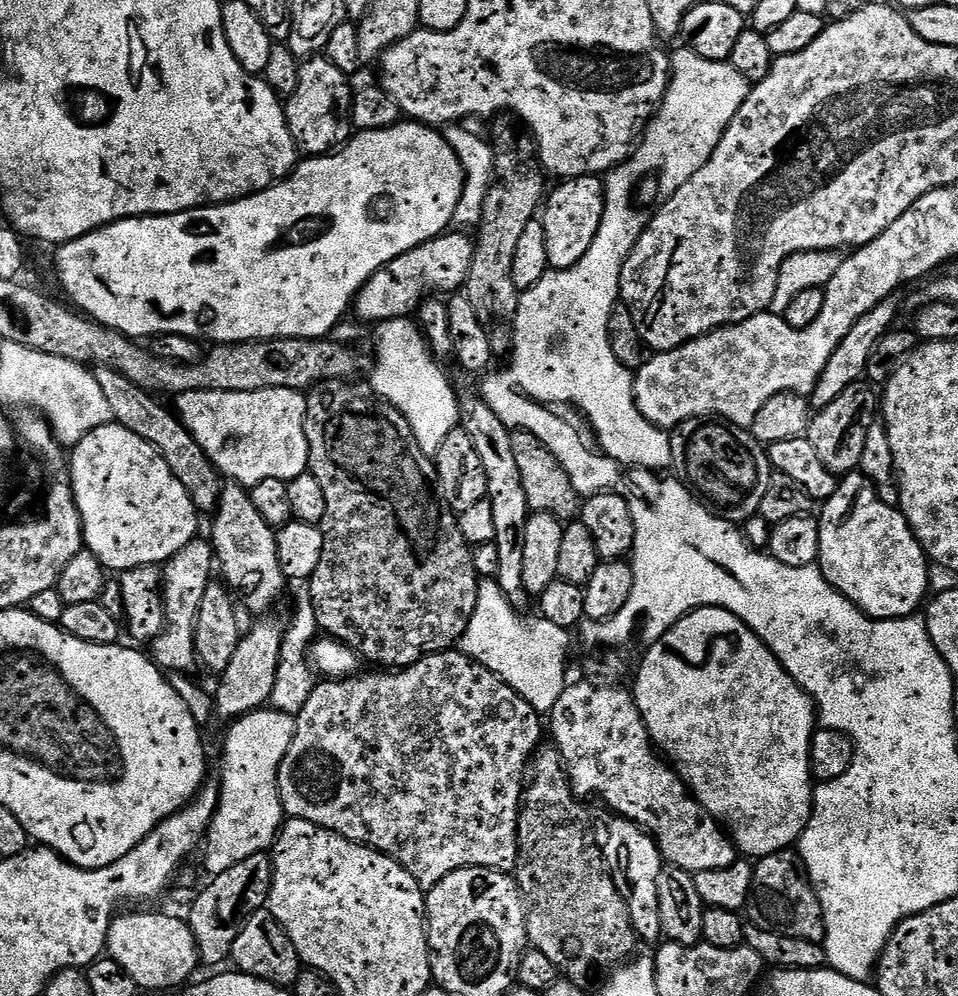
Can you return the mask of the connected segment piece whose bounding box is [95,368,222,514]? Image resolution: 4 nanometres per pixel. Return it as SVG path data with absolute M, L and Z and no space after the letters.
M96 368L95 373L98 386L102 386L102 394L106 394L106 402L110 402L113 421L126 426L130 434L138 434L138 438L150 442L150 446L154 446L154 450L162 454L166 466L174 470L174 478L178 478L178 482L186 486L186 494L190 494L197 513L215 513L222 499L222 477L202 450L202 446L194 442L190 430L186 430L175 411L171 407L163 408L153 393L130 382L130 378L118 374L118 370Z

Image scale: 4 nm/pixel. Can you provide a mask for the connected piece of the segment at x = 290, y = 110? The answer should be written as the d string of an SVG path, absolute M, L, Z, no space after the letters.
M317 54L301 63L300 73L298 74L298 90L294 90L294 94L287 97L284 104L284 117L297 149L305 157L327 156L347 144L353 135L352 97L354 88L353 85L348 85L348 82L350 82L349 77L334 62L328 60L323 55Z

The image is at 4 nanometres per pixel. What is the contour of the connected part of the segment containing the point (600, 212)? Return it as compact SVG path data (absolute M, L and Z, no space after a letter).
M574 176L557 184L560 185L551 189L542 212L546 254L552 268L569 268L594 247L600 223L605 223L604 180L600 176Z

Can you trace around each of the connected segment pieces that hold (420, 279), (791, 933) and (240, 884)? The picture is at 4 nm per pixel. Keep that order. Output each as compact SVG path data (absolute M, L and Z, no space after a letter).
M449 230L442 236L427 240L422 246L394 258L386 268L379 268L376 273L360 288L354 301L354 316L365 320L371 326L379 326L387 320L403 320L411 317L419 309L422 301L429 294L456 294L463 289L472 269L476 245L467 236L467 231Z
M785 850L775 852L769 856L761 856L755 861L756 877L752 883L752 900L756 912L760 915L759 923L771 932L777 932L779 936L789 936L790 938L802 938L806 942L823 944L826 934L826 922L822 914L820 899L813 886L811 878L808 876L808 869L804 867L804 861L800 858L799 851Z
M259 852L246 858L246 862L238 862L238 866L230 866L230 870L212 876L209 884L197 894L186 919L196 935L196 946L205 965L220 964L231 957L234 938L238 938L244 921L269 903L273 875L273 857L268 852Z

